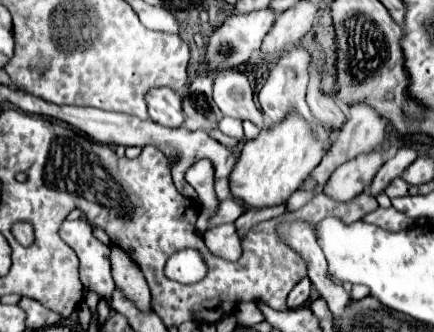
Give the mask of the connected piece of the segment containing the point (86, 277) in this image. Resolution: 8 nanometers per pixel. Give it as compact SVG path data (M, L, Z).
M78 218L74 222L64 220L60 226L60 238L80 258L80 280L84 288L102 298L110 298L116 288L110 274L110 248L94 238L92 226L86 222L86 218Z

